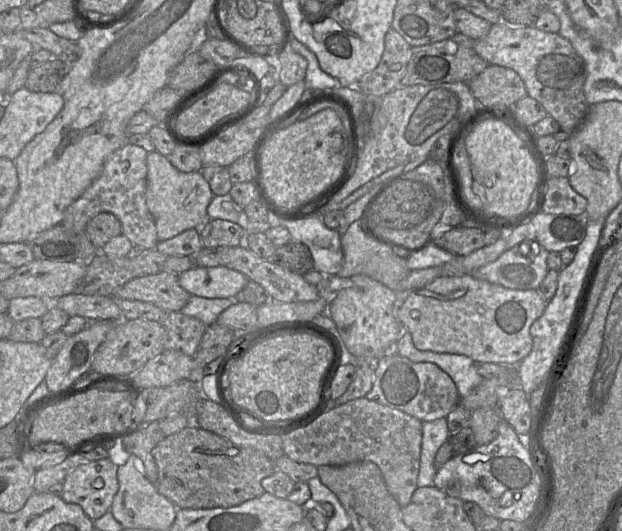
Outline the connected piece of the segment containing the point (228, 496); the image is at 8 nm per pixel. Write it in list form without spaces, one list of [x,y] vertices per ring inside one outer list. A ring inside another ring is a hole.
[[[195,422],[165,436],[151,452],[157,466],[157,491],[176,508],[212,509],[239,505],[261,496],[261,481],[272,475],[275,464],[262,452],[232,443],[200,428]]]

